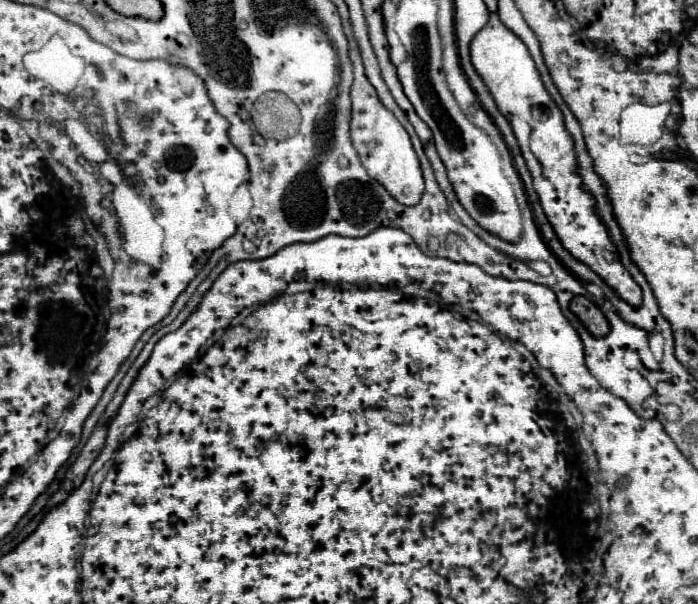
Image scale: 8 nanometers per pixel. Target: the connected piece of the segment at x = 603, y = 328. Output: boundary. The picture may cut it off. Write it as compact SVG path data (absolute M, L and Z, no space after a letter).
M574 297L570 301L570 309L576 313L576 317L582 321L582 325L594 335L594 337L604 337L610 333L610 325L602 311L586 297Z

